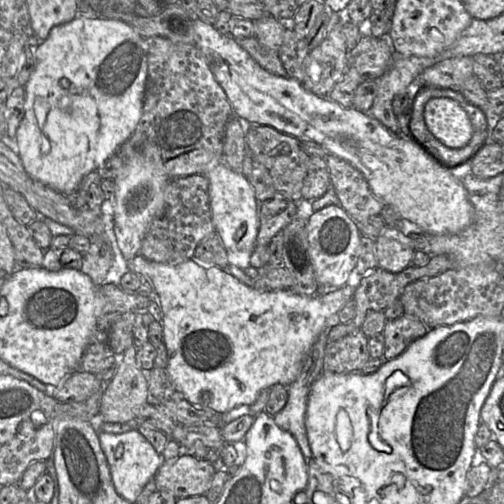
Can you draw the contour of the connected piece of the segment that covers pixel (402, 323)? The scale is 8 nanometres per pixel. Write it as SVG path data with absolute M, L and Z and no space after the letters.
M407 314L387 321L382 332L385 338L384 361L402 354L413 341L426 335L428 330L419 319Z

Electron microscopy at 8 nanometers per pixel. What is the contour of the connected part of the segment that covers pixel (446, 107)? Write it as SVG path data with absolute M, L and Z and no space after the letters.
M430 99L425 105L424 119L431 133L450 148L463 148L472 138L473 126L470 118L454 99Z

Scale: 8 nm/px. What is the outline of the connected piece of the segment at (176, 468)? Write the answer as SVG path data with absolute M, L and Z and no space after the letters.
M183 451L177 459L163 461L153 479L157 490L166 490L179 499L205 495L215 473L209 461Z

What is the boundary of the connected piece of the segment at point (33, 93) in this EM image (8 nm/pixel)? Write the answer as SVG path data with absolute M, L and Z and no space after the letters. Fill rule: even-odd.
M78 14L73 20L54 26L47 38L40 41L34 52L34 67L25 89L24 117L17 129L14 139L14 148L17 152L25 171L33 179L49 186L55 191L71 197L85 175L104 164L110 157L114 156L119 148L133 135L142 115L144 92L147 78L147 51L145 39L140 36L130 25L118 20L102 17L101 15ZM43 141L50 145L48 154L41 152Z

